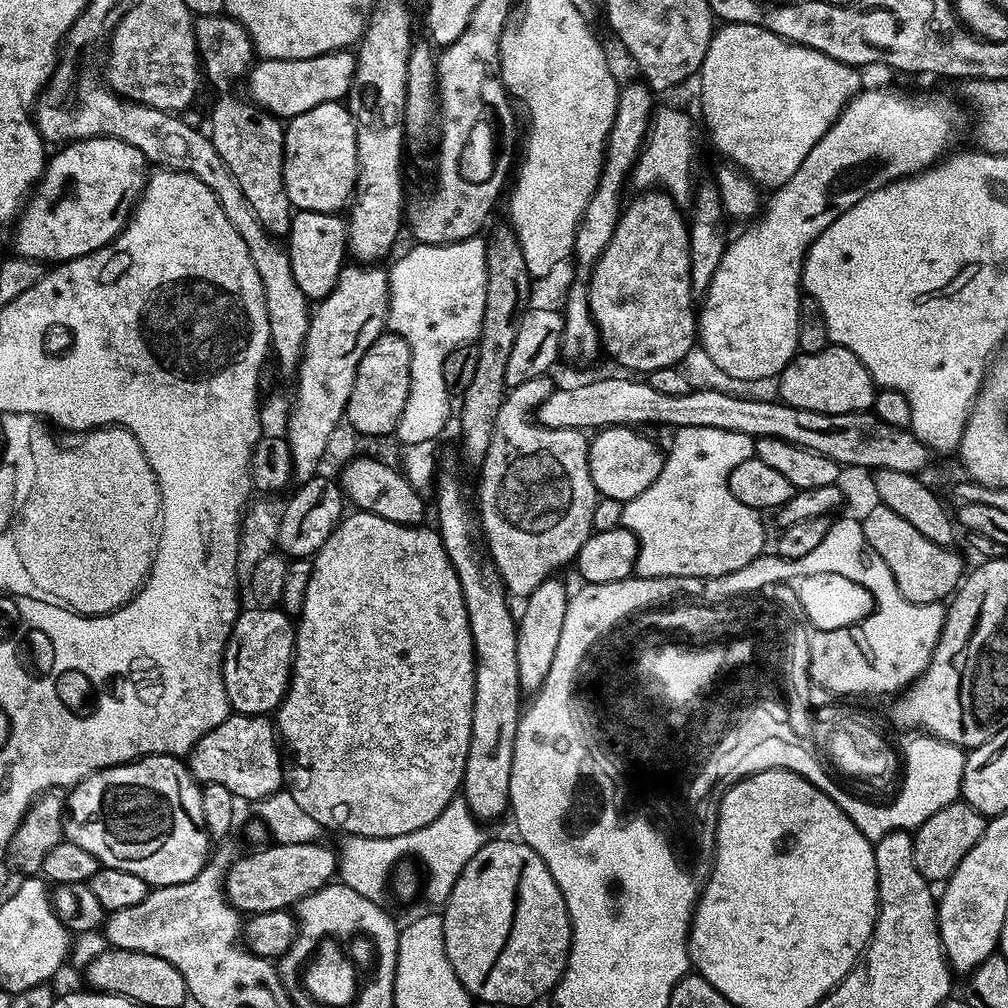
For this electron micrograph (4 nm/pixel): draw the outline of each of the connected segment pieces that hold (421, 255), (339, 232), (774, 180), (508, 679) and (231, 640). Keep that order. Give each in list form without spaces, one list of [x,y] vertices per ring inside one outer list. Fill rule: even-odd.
[[[483,235],[449,244],[417,243],[415,247],[390,268],[388,275],[387,327],[403,337],[412,350],[412,393],[394,433],[401,445],[435,441],[447,426],[448,415],[453,415],[442,366],[450,350],[479,337],[488,282],[488,242]]]
[[[297,211],[291,217],[291,228],[286,235],[288,257],[292,262],[292,273],[296,276],[304,295],[309,301],[319,302],[329,296],[340,278],[340,271],[346,267],[348,250],[348,221],[343,215],[335,212],[301,212]]]
[[[724,24],[717,27],[713,31],[712,41],[706,50],[704,60],[712,68],[728,68],[728,153],[724,158],[739,168],[744,175],[749,176],[753,184],[761,189],[775,190],[782,187],[790,178],[794,178],[798,166],[802,166],[804,153],[812,149],[832,129],[832,123],[840,116],[844,105],[852,99],[854,90],[861,87],[860,76],[856,73],[859,71],[853,65],[843,64],[830,56],[822,56],[818,50],[807,48],[802,44],[790,44],[781,36],[776,36],[770,30],[760,28],[757,24]]]
[[[441,475],[436,492],[436,516],[440,519],[438,531],[440,541],[444,544],[450,562],[460,579],[462,598],[466,602],[466,614],[470,622],[472,645],[476,655],[476,689],[474,690],[474,710],[472,711],[472,729],[470,730],[470,750],[464,767],[464,783],[462,798],[467,801],[476,819],[481,822],[496,820],[507,813],[510,808],[508,795],[510,794],[510,770],[514,762],[514,742],[516,731],[520,725],[522,711],[522,689],[518,678],[518,638],[516,637],[517,617],[508,609],[509,593],[506,591],[496,565],[486,555],[485,545],[482,543],[482,524],[472,513],[472,504],[464,493],[464,488],[452,476]]]
[[[257,606],[241,611],[228,633],[228,645],[222,657],[231,711],[242,716],[275,713],[288,693],[295,655],[296,624],[289,613],[276,606]]]

